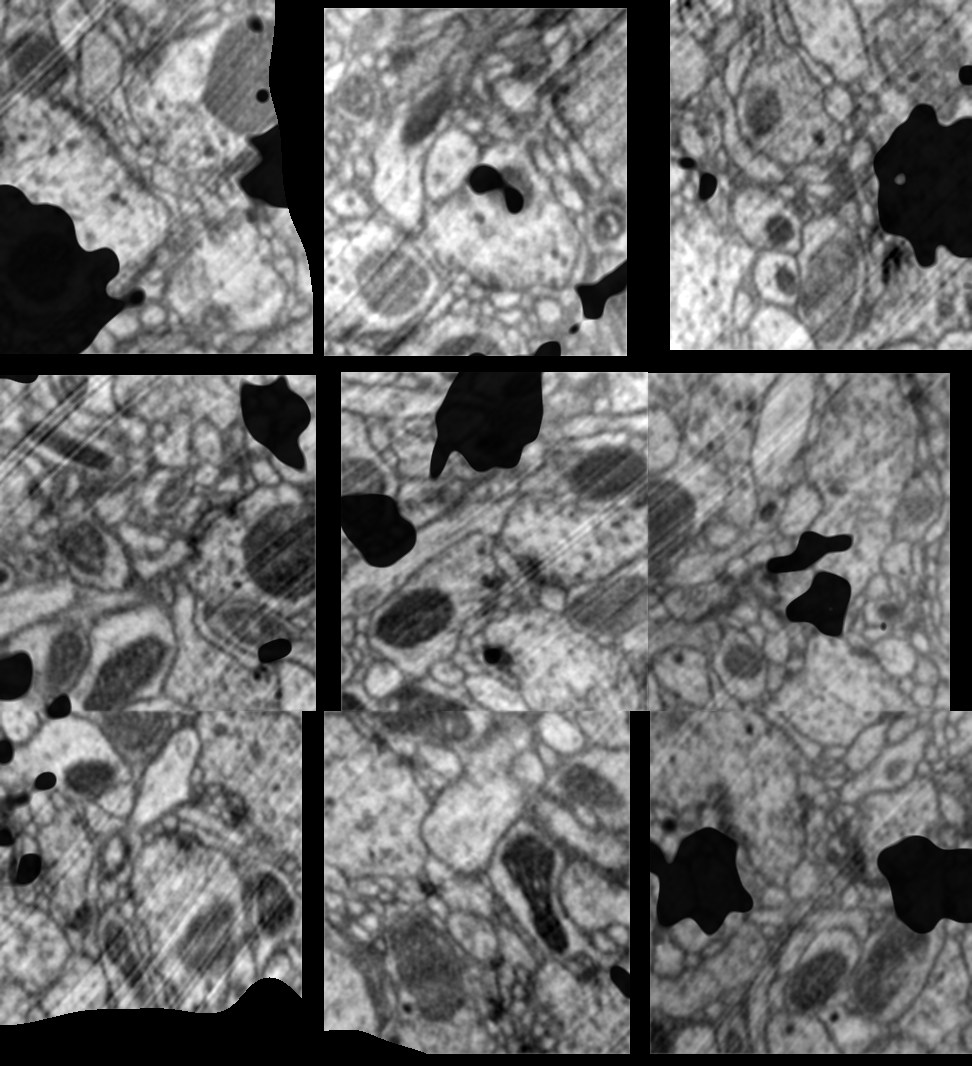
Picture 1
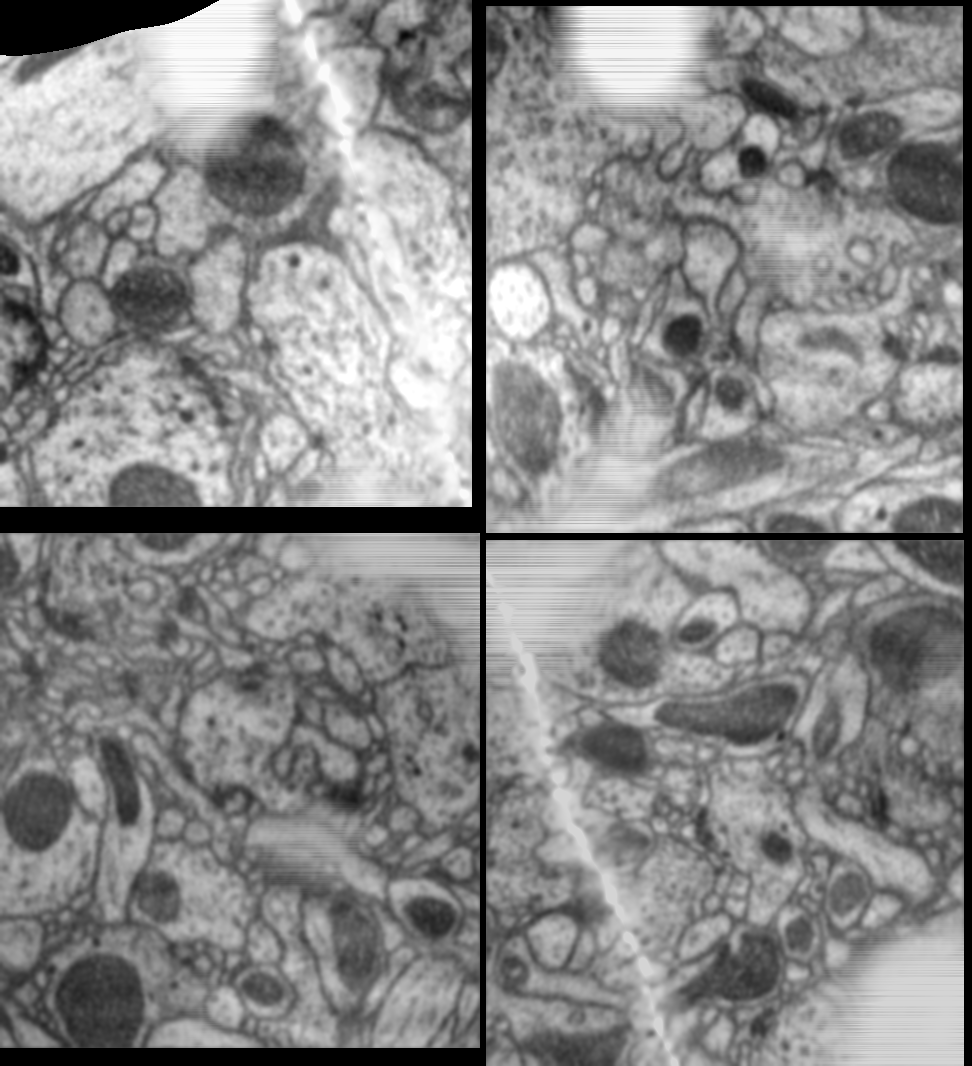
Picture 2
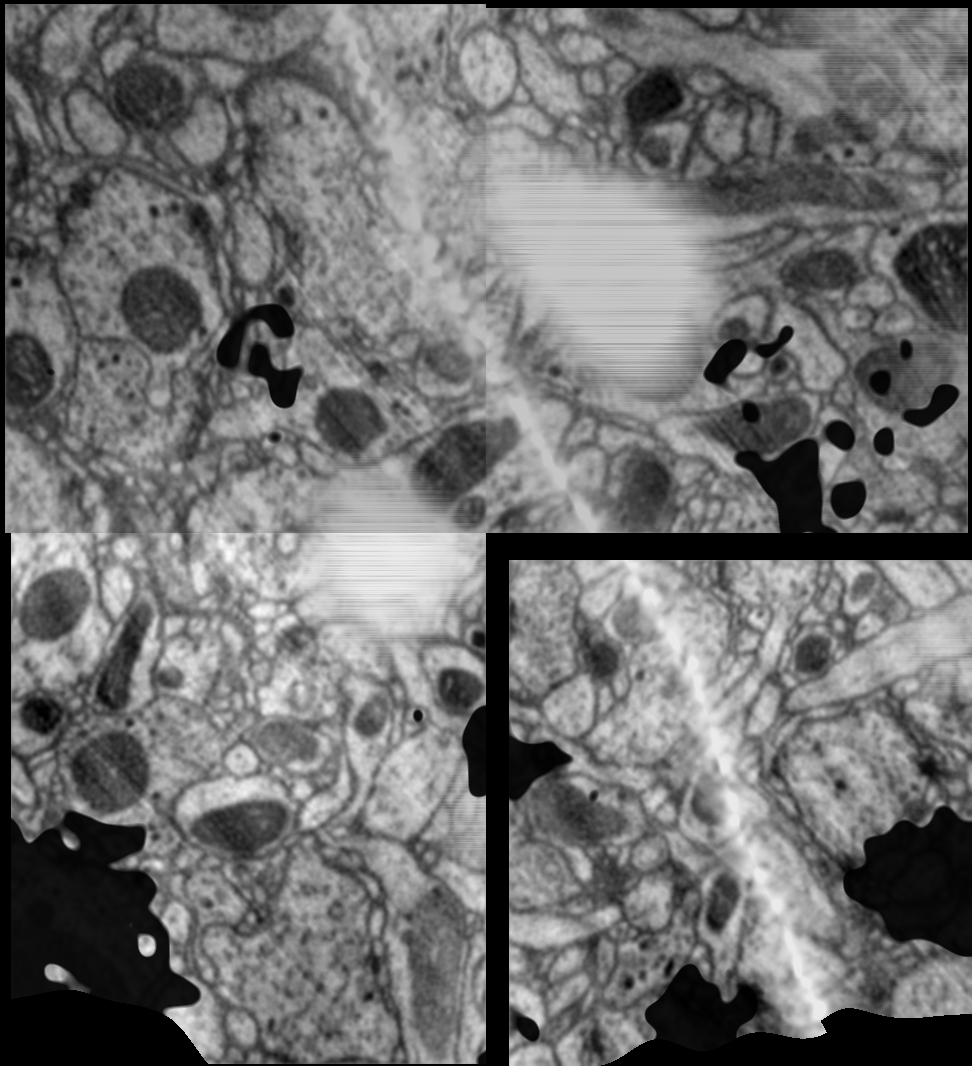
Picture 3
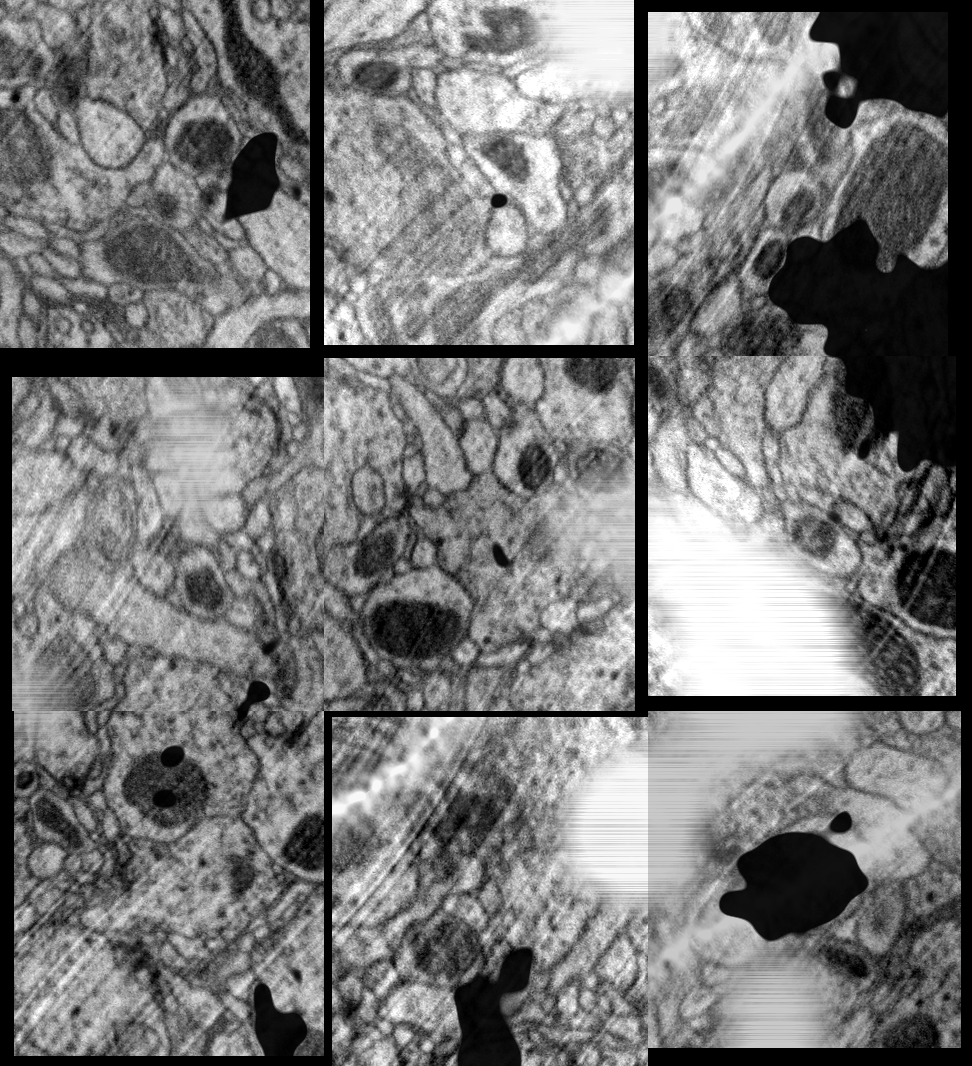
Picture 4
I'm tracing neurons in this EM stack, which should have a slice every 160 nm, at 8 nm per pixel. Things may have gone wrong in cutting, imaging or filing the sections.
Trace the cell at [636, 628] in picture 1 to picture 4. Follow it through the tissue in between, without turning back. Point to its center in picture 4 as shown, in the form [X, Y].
[126, 67]

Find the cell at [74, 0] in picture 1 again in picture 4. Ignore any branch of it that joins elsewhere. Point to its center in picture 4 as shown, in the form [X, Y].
[467, 907]

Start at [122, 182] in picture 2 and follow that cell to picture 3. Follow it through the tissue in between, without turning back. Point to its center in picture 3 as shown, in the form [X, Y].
[72, 29]

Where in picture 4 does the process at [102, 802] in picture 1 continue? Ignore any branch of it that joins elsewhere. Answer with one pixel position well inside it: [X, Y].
[559, 617]

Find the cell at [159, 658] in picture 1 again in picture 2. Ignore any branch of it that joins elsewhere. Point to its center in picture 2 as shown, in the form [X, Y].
[720, 554]

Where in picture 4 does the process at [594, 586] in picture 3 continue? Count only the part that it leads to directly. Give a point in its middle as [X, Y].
[57, 27]

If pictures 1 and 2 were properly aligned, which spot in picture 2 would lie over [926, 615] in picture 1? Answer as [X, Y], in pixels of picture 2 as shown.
[255, 489]

